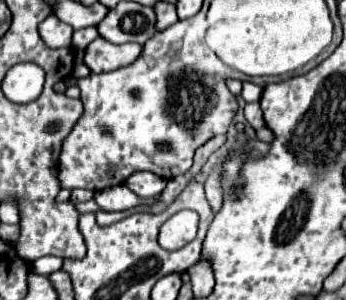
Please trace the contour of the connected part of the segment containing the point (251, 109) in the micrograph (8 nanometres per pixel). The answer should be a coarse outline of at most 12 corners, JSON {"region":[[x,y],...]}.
{"region":[[246,104],[246,120],[252,128],[264,126],[260,104]]}

